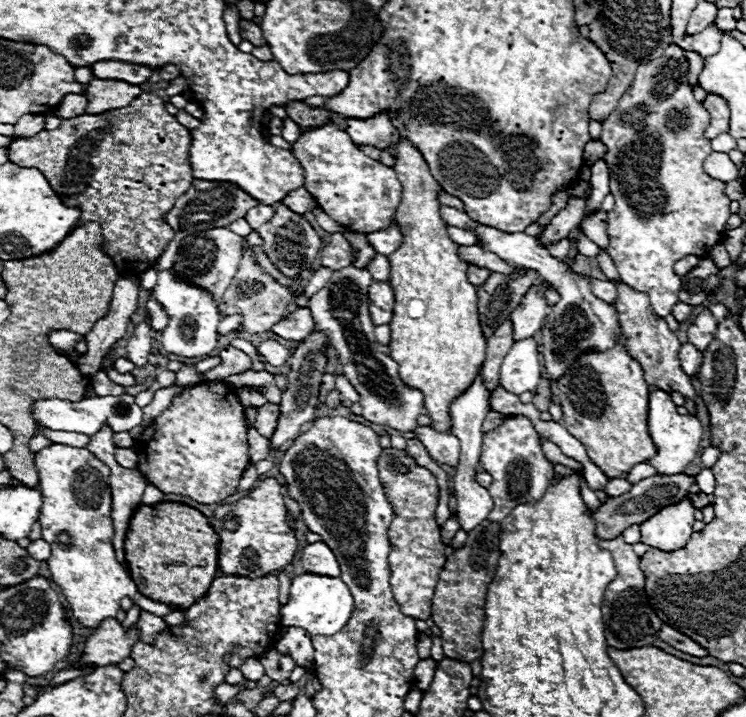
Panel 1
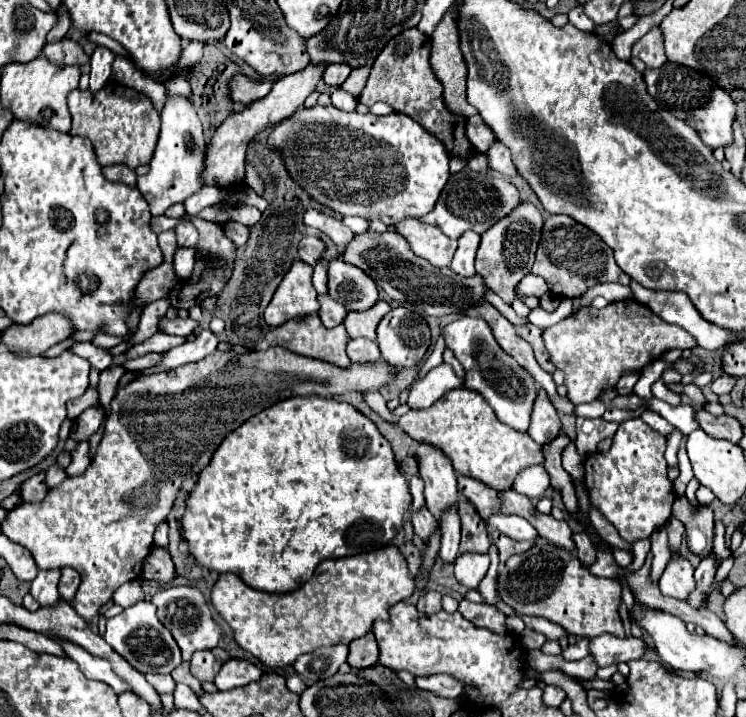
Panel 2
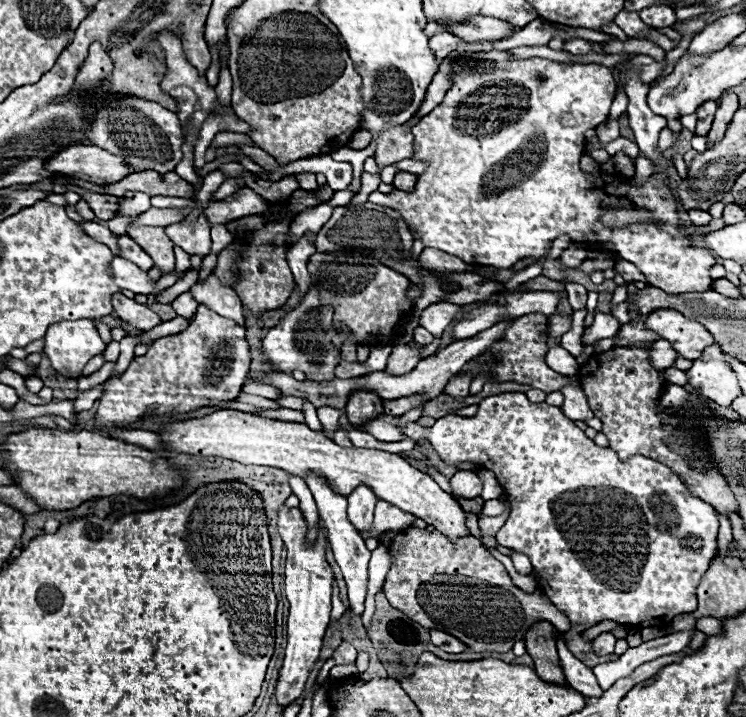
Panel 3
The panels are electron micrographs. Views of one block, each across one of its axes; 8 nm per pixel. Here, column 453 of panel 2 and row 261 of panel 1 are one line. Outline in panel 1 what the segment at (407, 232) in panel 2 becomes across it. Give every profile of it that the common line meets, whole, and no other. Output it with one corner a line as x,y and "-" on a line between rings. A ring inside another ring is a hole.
248,250
248,252
242,254
236,278
232,280
232,286
228,286
222,302
218,304
218,310
224,316
240,314
242,316
240,326
244,326
244,332
248,332
248,334
260,334
260,332
268,332
288,312
288,306
294,300
296,300
294,294
286,286
280,286
270,274
266,274
264,270
260,270
260,266
256,264
256,258
254,258
252,250

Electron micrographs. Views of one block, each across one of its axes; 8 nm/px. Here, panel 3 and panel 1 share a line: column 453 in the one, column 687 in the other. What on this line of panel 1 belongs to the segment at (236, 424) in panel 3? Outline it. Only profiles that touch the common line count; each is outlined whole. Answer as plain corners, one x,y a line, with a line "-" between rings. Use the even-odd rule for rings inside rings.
684,498
684,502
678,502
676,506
666,506
656,516
648,518
648,522
640,524
642,542
660,550
682,548
694,532
694,512
696,508
688,498

